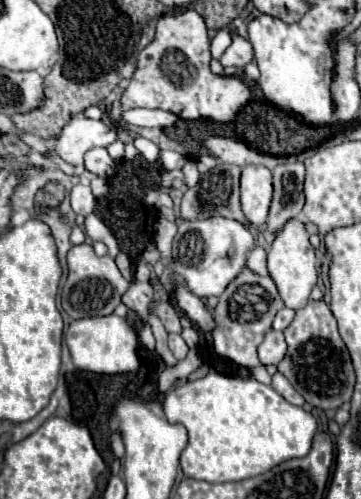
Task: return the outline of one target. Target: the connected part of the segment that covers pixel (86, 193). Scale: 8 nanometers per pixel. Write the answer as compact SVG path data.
M80 182L80 184L76 184L72 188L72 192L70 192L70 206L72 206L72 210L76 214L82 214L82 216L90 214L94 210L94 204L96 204L96 198L92 196L90 186L86 182Z

